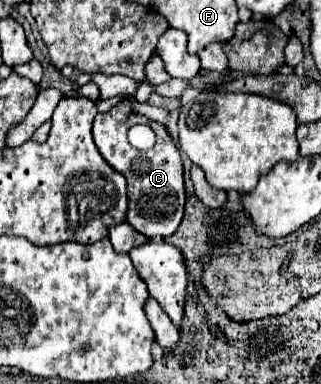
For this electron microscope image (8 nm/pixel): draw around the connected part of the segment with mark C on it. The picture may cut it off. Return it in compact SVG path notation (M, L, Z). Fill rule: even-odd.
M121 100L117 106L113 106L109 112L101 112L95 116L93 122L93 138L101 152L101 156L107 160L111 168L115 168L119 174L127 178L127 196L129 196L129 212L127 222L147 238L167 238L171 236L181 218L183 218L183 204L185 204L185 188L183 188L183 166L181 166L181 154L173 144L173 138L161 126L159 122L153 122L145 116L131 114L131 104L127 100ZM135 124L147 124L155 136L157 142L151 150L141 152L133 148L127 140L127 130Z

